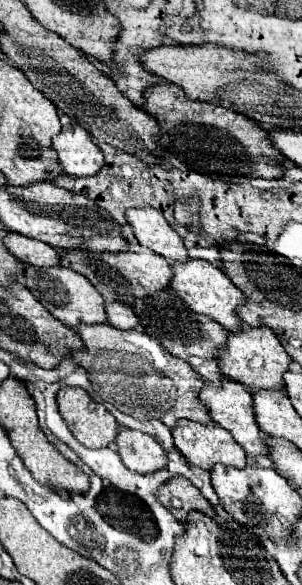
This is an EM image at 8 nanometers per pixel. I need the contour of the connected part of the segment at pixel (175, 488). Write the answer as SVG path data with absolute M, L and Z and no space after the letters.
M174 476L172 480L166 480L156 490L156 496L158 496L158 502L162 502L162 506L168 508L180 522L186 522L186 516L190 510L198 510L208 516L214 516L214 510L208 504L208 500L184 476Z

